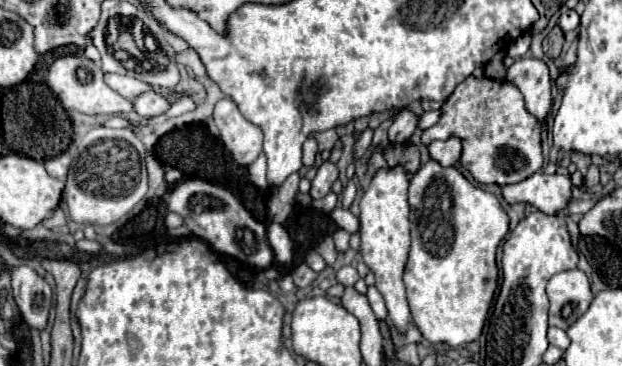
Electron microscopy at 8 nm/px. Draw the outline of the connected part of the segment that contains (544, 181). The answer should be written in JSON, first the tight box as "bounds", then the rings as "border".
{"bounds":[503,171,571,215],"border":[[[537,171],[521,183],[503,187],[507,203],[531,203],[547,215],[559,215],[569,205],[571,195],[569,175],[561,173],[545,175],[543,171]]]}

